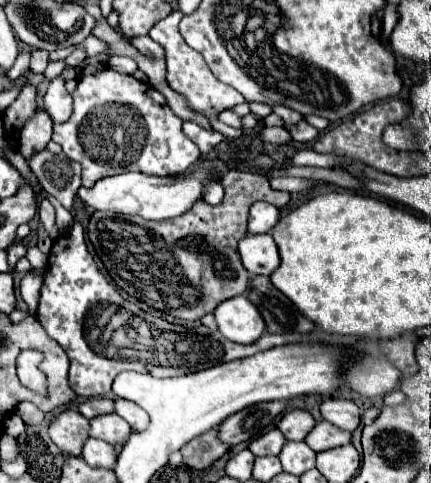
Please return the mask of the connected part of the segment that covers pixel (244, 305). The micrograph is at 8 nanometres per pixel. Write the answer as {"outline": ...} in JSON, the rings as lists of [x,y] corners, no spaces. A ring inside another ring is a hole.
{"outline":[[[243,294],[221,302],[213,312],[219,324],[219,332],[237,344],[251,344],[265,332],[265,322],[259,310]]]}

